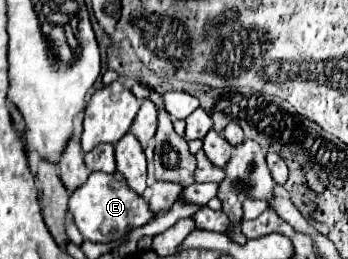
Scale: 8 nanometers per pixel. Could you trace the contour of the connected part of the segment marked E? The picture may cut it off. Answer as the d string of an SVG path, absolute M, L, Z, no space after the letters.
M91 172L87 182L71 194L69 212L73 214L73 220L79 232L83 234L83 238L91 242L119 240L125 234L129 234L133 228L143 226L151 218L149 204L127 186L125 178L119 172L113 174Z

